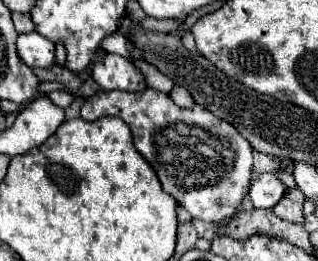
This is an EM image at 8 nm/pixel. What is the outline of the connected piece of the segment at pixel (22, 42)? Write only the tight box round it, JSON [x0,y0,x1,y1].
[17,32,55,68]

